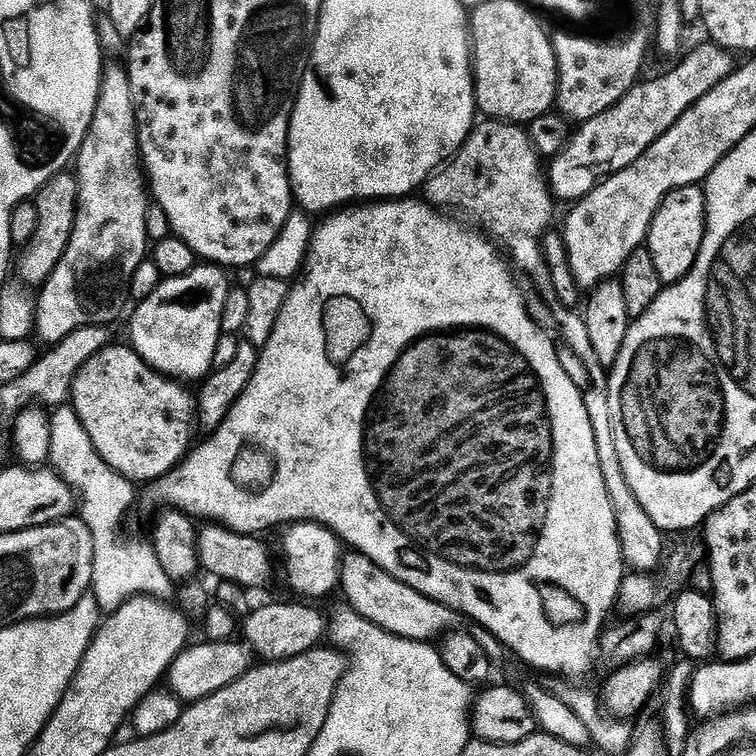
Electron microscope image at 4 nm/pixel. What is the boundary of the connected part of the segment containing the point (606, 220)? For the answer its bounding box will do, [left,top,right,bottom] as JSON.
[562,92,745,290]

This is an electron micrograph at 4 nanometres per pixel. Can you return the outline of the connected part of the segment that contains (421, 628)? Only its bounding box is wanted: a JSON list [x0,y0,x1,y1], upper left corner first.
[340,555,462,642]

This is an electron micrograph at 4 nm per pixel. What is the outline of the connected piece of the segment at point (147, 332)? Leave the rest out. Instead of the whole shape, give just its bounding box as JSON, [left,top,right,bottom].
[131,262,230,382]

